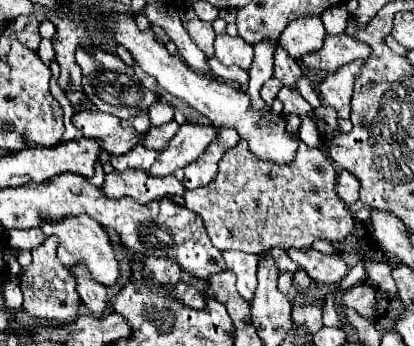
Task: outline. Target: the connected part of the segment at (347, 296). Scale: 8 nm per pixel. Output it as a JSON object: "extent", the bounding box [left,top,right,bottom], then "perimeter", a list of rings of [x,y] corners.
{"extent":[342,284,376,322],"perimeter":[[[356,284],[342,292],[342,302],[348,308],[354,308],[364,320],[372,322],[376,320],[376,288],[370,284]]]}

